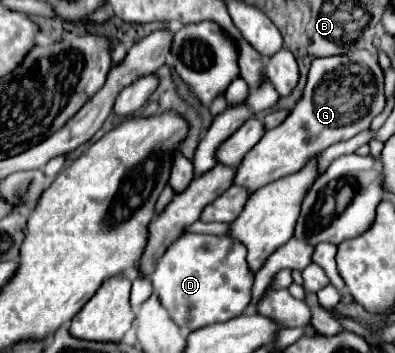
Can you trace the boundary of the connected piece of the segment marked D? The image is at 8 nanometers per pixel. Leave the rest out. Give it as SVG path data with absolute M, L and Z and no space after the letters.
M182 232L178 240L168 246L150 280L172 320L182 330L198 330L246 312L252 300L254 272L246 262L242 242L236 242L236 238L228 234L214 236Z

